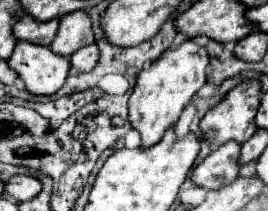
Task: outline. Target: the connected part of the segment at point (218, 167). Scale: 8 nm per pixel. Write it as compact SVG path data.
M236 142L222 144L194 168L192 182L208 190L218 190L230 184L238 176L238 152L240 144Z

